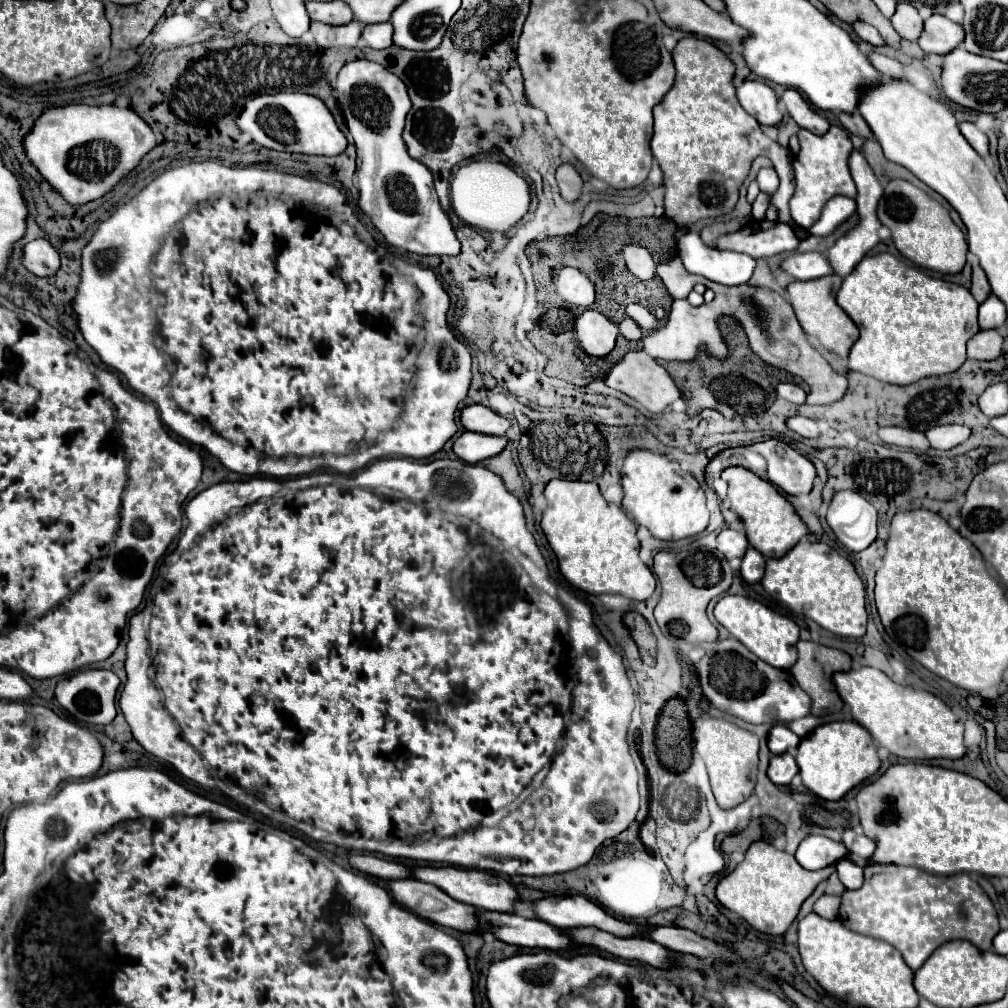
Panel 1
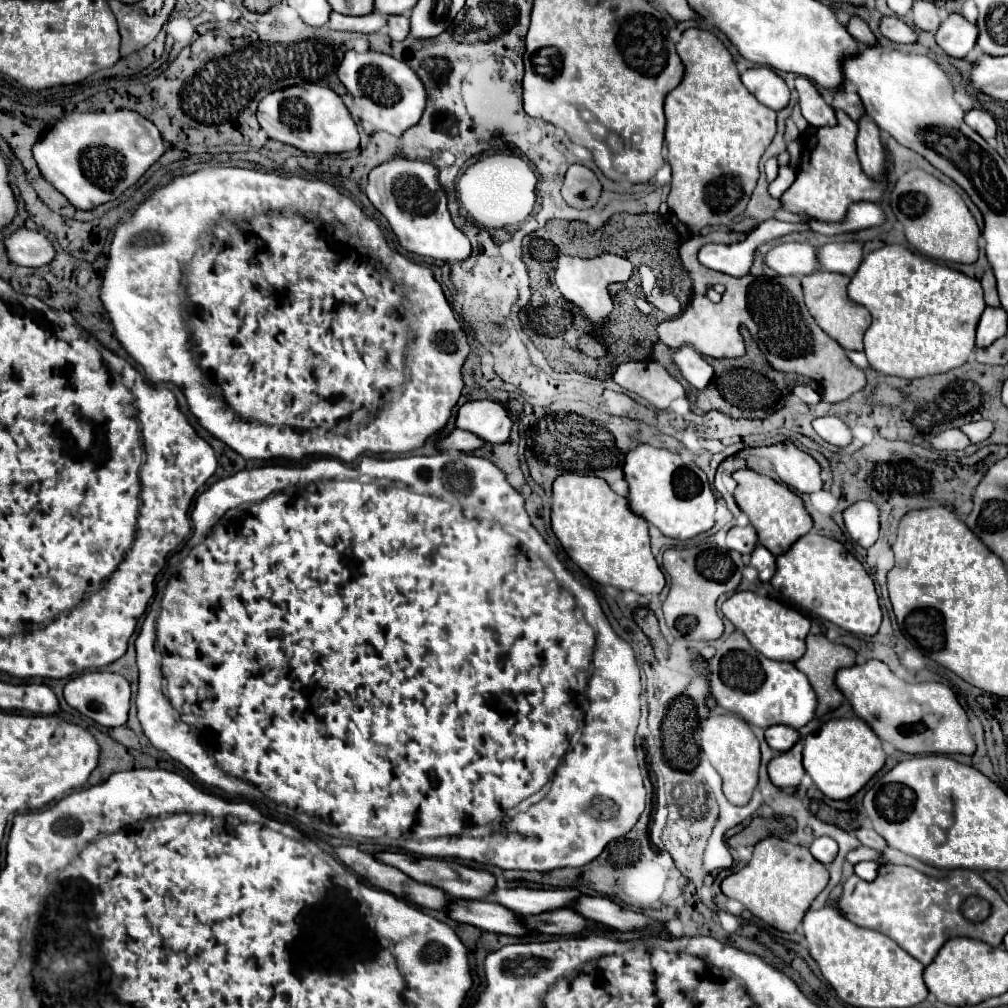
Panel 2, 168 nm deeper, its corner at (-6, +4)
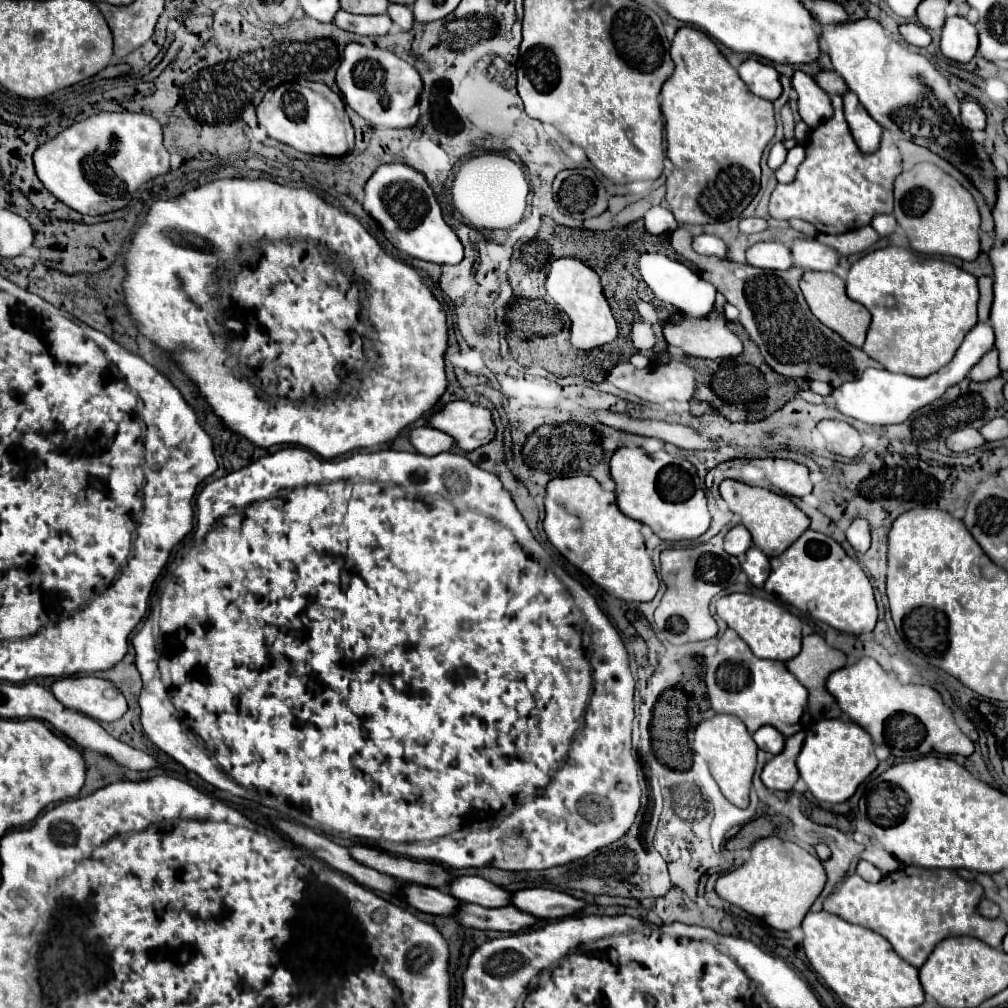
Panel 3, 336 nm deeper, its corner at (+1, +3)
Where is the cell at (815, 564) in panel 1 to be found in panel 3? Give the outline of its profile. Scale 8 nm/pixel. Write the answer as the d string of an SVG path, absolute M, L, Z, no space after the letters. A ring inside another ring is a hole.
M808 529L782 555L770 559L770 565L772 571L764 583L766 593L778 595L784 603L798 607L842 633L862 635L874 629L878 611L872 585L862 567L832 537Z

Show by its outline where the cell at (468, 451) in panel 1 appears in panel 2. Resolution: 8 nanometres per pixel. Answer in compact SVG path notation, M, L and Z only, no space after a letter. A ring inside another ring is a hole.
M453 430L447 438L437 440L437 448L441 452L449 450L459 450L459 452L473 452L483 446L483 440L479 440L475 434L465 432L465 430Z

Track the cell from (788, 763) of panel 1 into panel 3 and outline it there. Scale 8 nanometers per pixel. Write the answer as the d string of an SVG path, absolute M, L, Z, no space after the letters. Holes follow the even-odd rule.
M796 733L794 737L786 739L786 745L782 753L774 755L762 769L762 783L770 791L790 791L794 783L798 781L798 769L796 769L796 757L800 753L804 741L804 733Z

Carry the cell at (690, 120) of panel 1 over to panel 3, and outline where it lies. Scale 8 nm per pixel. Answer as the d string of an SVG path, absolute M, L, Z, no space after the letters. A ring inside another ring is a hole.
M680 27L672 41L670 55L676 63L676 69L662 87L668 159L674 163L674 169L666 181L668 207L674 213L678 225L704 225L734 219L746 209L760 187L760 157L776 129L772 103L754 97L746 89L738 77L738 71L722 57L716 43L700 29Z

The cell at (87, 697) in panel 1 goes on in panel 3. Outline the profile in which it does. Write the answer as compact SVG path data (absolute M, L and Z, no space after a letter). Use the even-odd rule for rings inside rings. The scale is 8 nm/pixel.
M98 677L58 679L52 685L52 693L64 707L96 721L116 721L128 709L122 691L112 681Z

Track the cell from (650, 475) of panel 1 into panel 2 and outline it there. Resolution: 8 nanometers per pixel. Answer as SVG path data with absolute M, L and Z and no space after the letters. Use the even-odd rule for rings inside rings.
M639 444L625 458L625 480L629 484L629 506L637 516L657 526L665 536L687 540L707 532L715 524L715 496L705 472L695 464L685 464L679 454L649 444Z

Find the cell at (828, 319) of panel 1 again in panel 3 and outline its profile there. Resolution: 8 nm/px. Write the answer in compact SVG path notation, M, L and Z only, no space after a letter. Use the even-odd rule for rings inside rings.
M806 271L800 279L800 289L804 293L804 299L814 313L818 321L822 321L826 327L830 327L834 333L844 337L854 347L862 347L866 339L866 331L870 325L870 313L864 305L852 301L844 291L844 281L836 273L820 273L820 271Z

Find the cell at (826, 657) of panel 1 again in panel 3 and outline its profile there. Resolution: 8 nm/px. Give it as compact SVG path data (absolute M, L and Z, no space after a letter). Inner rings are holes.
M818 633L804 637L798 657L786 663L790 673L794 673L810 693L808 707L812 719L820 719L834 705L834 697L826 689L826 679L832 671L842 669L844 665L846 655L830 647Z

